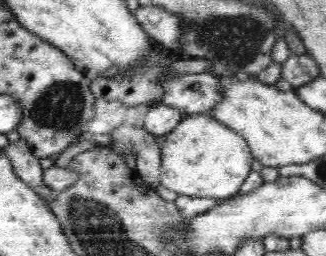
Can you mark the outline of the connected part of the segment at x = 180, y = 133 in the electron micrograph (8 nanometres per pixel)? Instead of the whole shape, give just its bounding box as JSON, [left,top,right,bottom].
[160,114,254,199]

